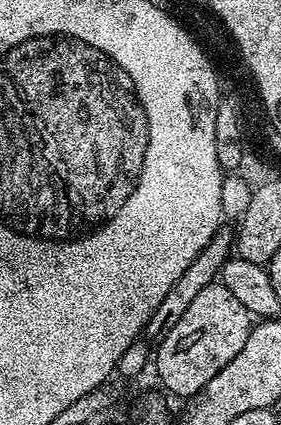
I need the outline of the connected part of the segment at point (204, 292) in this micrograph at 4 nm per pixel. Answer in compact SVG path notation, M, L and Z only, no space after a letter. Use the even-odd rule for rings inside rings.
M225 282L209 283L188 304L184 317L172 325L170 332L156 347L158 379L174 395L189 397L203 390L208 381L222 369L244 347L252 328L252 316L240 300L226 287Z

